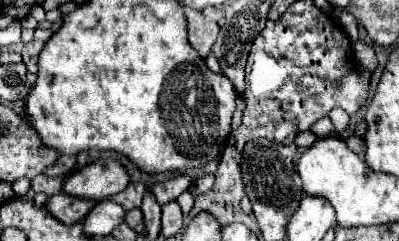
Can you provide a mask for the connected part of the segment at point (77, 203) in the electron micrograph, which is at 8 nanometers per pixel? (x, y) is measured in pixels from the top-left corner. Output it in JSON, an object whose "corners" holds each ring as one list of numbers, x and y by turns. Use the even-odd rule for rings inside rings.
{"corners":[[57,193,47,201,47,209,51,211,51,215,55,215,61,223,67,223,67,225,73,225,73,223,79,223,81,219,85,219,85,215,87,215,87,211,91,211,91,207,95,207,95,201,71,197,67,193]]}

